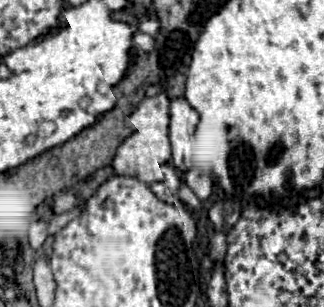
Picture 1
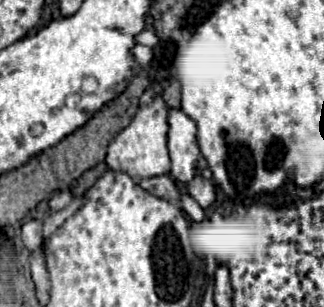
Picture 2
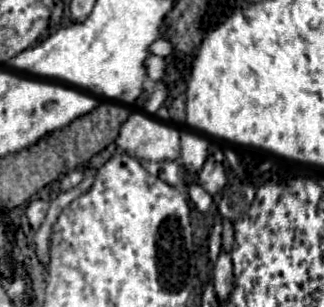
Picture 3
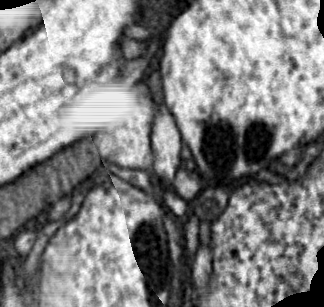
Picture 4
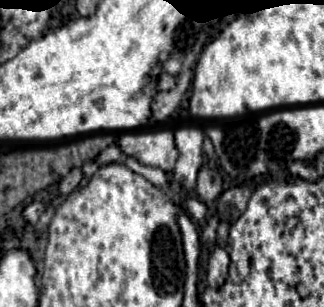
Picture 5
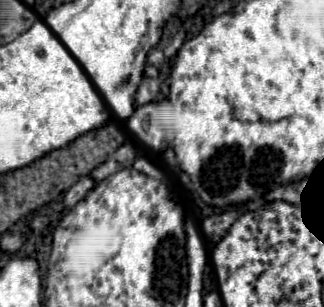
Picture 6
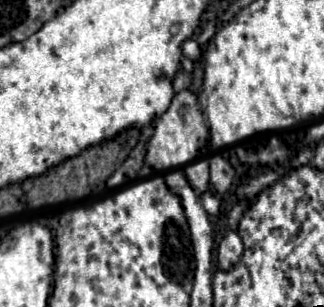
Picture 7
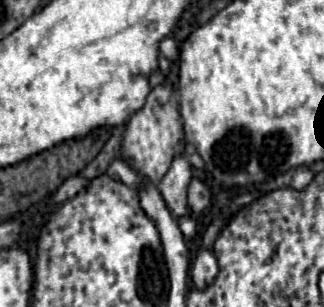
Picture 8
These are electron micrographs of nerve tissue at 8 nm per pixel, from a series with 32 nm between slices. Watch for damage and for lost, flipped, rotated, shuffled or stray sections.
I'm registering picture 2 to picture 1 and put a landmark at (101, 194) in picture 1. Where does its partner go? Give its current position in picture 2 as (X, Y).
(93, 192)

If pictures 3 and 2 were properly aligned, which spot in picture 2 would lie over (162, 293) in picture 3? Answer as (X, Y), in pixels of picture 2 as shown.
(162, 303)

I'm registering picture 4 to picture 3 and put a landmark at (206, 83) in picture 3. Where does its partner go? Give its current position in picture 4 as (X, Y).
(178, 60)

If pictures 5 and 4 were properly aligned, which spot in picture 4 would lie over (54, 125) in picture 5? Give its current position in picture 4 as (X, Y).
(38, 116)

